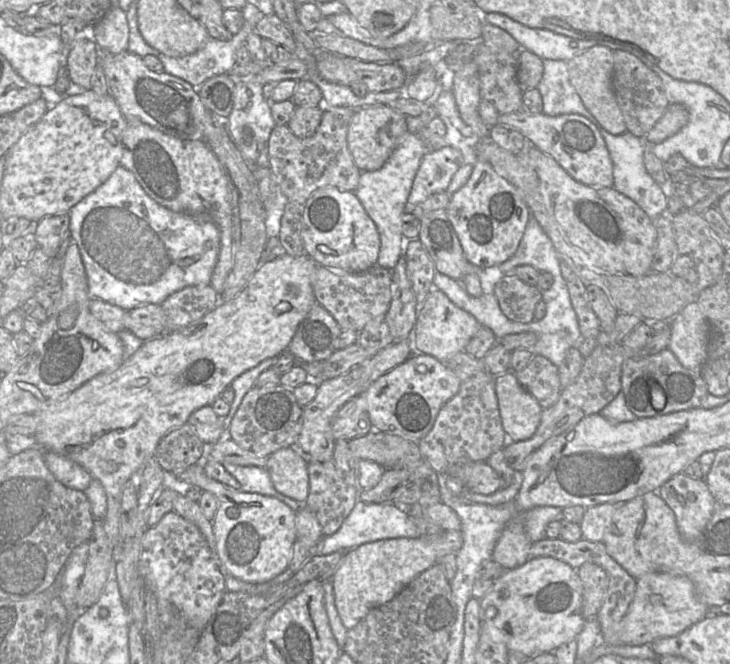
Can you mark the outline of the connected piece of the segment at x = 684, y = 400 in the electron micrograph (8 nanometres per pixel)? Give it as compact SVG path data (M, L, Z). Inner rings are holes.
M664 349L658 354L650 355L641 359L627 359L622 366L621 374L621 391L624 394L625 402L628 409L637 418L651 418L658 415L670 414L682 410L699 408L702 399L708 394L707 385L701 375L701 372L693 372L681 365L671 350ZM657 382L666 395L666 405L661 410L655 410L650 398L650 388L652 383Z

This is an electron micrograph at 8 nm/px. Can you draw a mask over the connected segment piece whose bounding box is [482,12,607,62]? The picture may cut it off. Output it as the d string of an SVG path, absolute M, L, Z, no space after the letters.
M482 13L484 23L497 26L509 33L523 48L542 60L568 62L585 50L607 43L598 39L575 39L547 29L530 28L501 13Z

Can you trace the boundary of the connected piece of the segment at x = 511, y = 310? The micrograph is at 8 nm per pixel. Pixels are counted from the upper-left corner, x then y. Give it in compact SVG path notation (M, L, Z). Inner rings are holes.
M504 275L496 283L493 294L503 314L519 323L534 321L535 307L542 301L542 291L536 285L523 282L516 275Z

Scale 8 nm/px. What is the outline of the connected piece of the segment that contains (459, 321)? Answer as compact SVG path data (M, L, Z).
M433 288L425 301L419 305L414 327L414 347L418 352L444 362L453 355L463 352L480 326L472 314L456 306L441 290Z

